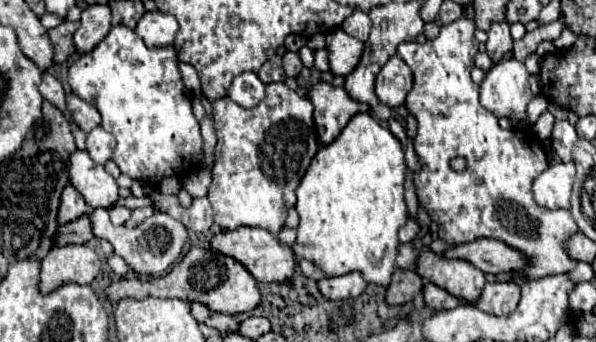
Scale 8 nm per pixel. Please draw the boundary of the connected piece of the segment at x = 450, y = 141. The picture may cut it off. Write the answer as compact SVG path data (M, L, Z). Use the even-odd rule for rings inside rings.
M461 17L441 27L439 37L433 41L425 41L423 45L401 43L397 47L397 55L413 69L415 77L413 89L405 99L405 107L419 123L417 137L413 139L415 151L423 161L423 171L419 175L413 175L419 201L427 209L429 217L439 223L439 237L453 245L471 243L481 237L499 239L515 249L523 249L523 253L531 253L531 261L535 261L535 265L531 265L531 269L523 269L521 275L529 279L541 279L553 273L567 273L577 263L571 257L567 257L563 245L567 237L577 233L577 225L571 213L565 209L545 211L539 205L535 205L535 199L531 195L531 183L539 173L543 173L549 167L547 157L537 139L519 129L501 129L499 119L491 111L481 107L479 85L471 79L477 45L479 41L475 39L475 23L467 17ZM453 157L467 159L467 169L463 173L455 173L449 167L449 159Z

